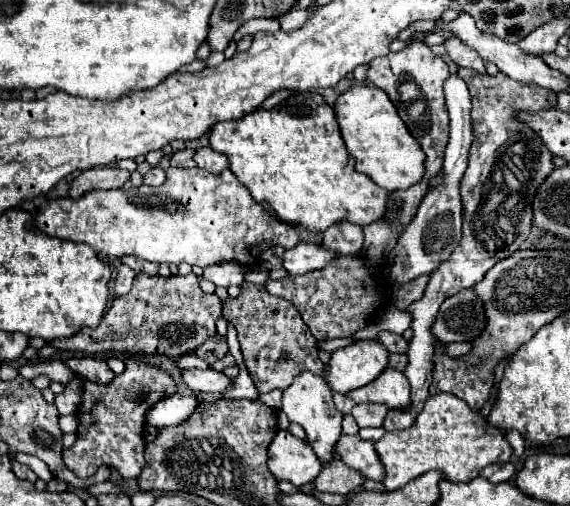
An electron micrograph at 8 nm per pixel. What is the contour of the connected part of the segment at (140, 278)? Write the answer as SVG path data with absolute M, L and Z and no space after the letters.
M138 273L132 291L124 297L116 297L110 311L102 317L98 327L84 327L74 337L48 341L48 345L60 351L82 351L88 355L106 351L130 351L130 353L166 353L180 357L194 351L206 339L216 335L216 319L222 315L222 301L216 295L208 295L200 289L198 277L190 275L144 275Z

